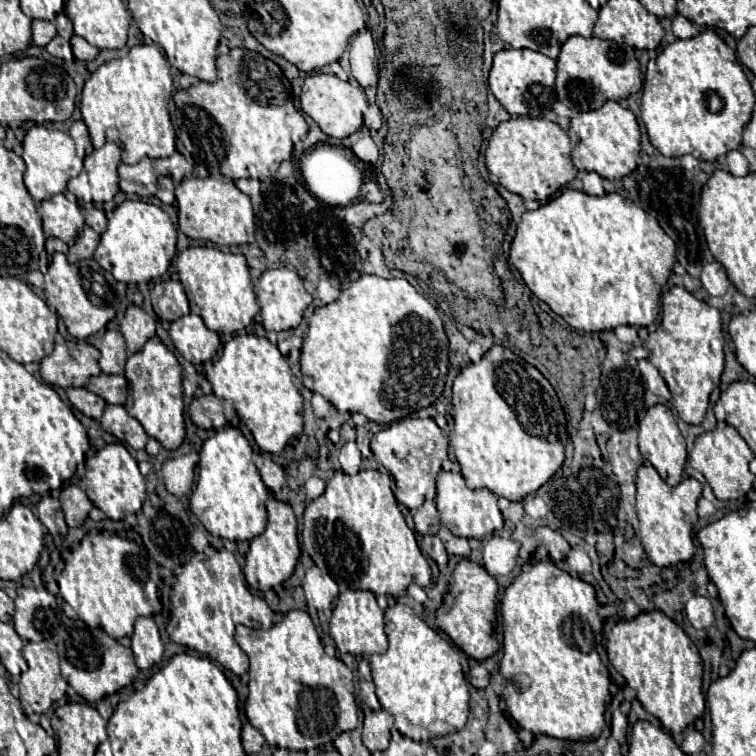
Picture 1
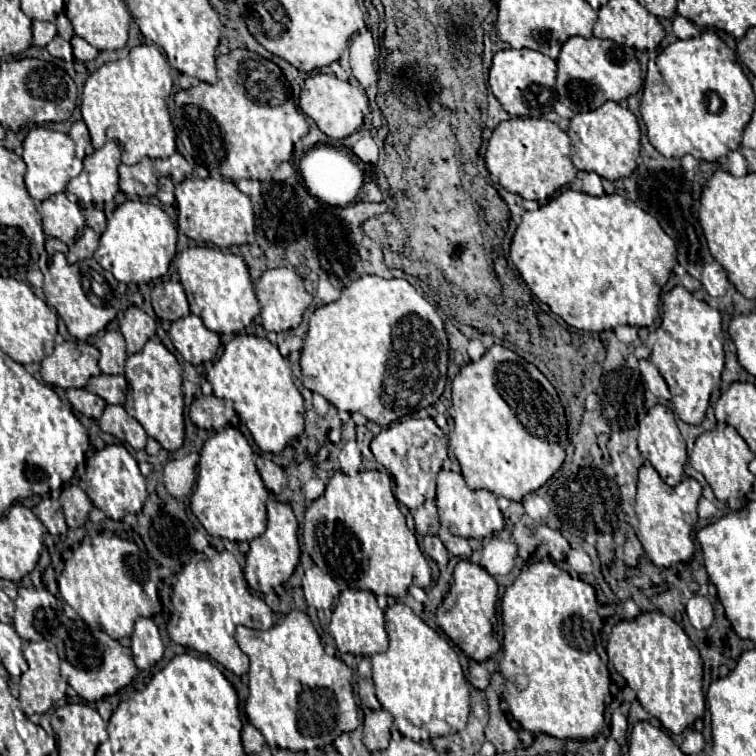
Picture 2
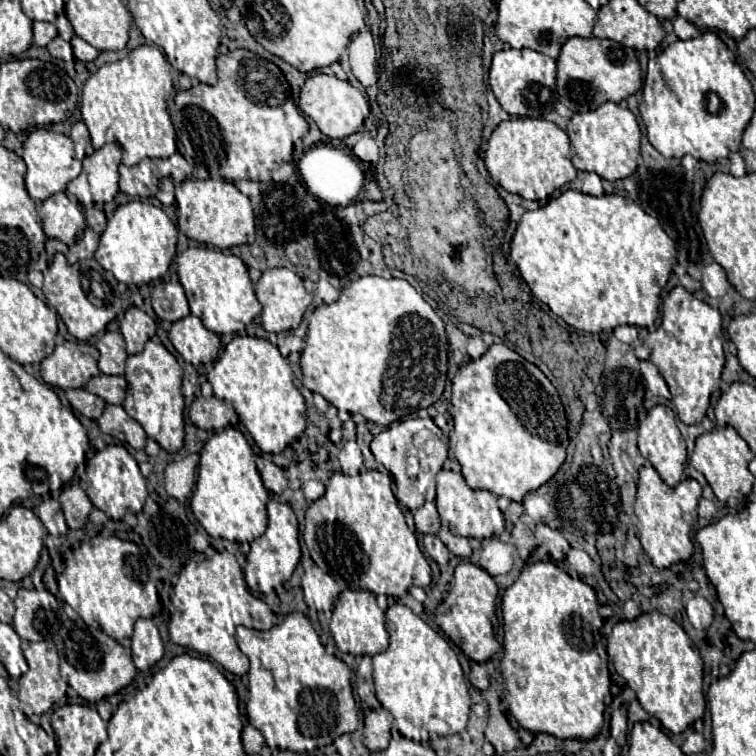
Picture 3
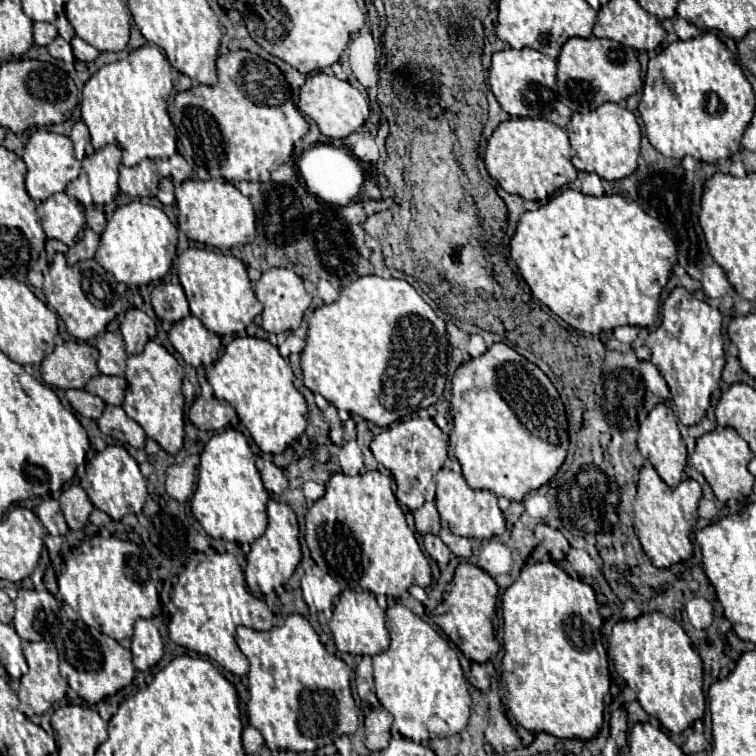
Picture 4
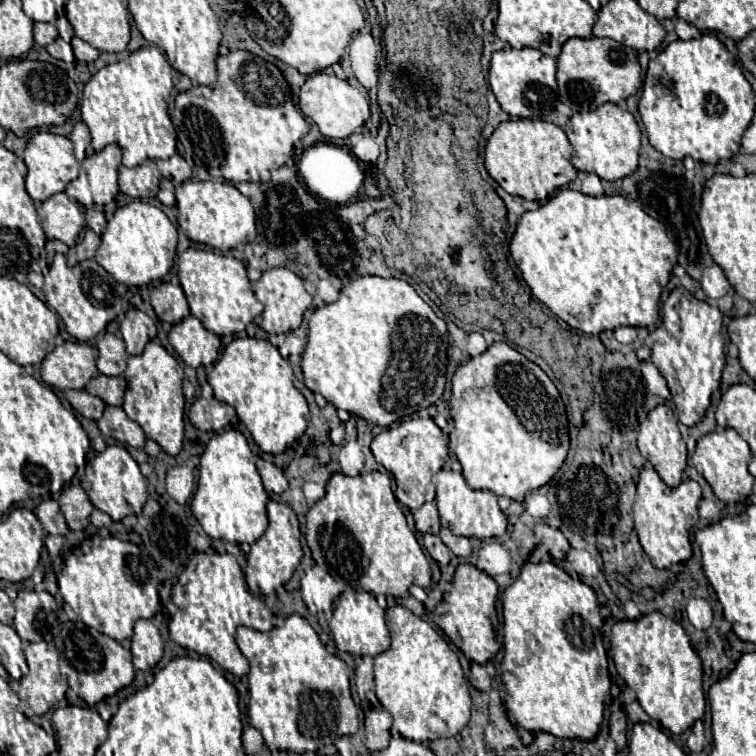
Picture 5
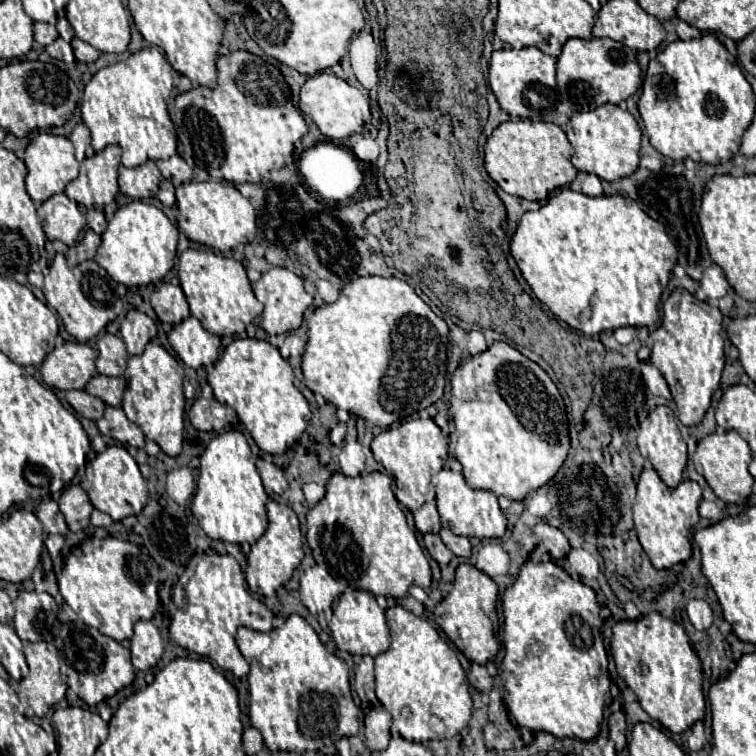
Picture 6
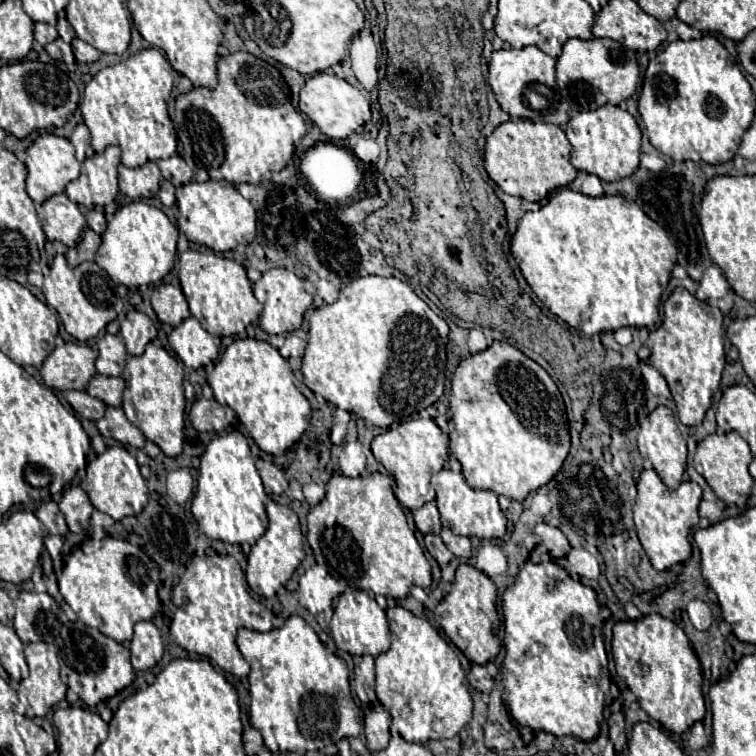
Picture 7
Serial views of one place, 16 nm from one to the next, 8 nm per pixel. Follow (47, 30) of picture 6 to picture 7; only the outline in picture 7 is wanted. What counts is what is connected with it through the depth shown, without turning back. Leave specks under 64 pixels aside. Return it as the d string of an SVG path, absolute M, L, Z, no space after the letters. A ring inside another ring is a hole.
M42 22L34 24L34 40L36 40L38 44L46 46L46 44L54 42L56 38L58 38L58 32L56 32L54 26L50 26L50 24L42 24Z

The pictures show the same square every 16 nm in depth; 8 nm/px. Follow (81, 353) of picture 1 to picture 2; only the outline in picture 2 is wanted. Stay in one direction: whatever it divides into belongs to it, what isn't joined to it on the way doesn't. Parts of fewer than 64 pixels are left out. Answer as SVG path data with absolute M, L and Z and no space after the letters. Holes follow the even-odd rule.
M64 342L42 360L40 376L50 386L84 388L92 376L100 374L100 352L88 342Z

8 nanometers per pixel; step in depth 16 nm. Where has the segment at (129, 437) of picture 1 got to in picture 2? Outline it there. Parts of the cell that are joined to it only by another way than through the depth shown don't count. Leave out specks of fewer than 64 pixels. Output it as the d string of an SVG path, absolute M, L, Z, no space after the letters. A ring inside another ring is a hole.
M108 404L102 418L100 418L100 428L112 436L116 436L120 442L130 444L134 450L142 450L146 446L146 432L140 426L138 420L126 414L124 406L112 406Z

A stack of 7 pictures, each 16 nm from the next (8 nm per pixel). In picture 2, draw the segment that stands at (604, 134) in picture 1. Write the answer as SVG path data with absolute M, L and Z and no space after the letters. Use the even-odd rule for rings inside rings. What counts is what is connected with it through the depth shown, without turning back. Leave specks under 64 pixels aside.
M606 102L598 110L576 114L570 120L568 136L574 146L572 164L578 170L596 172L606 180L618 180L630 176L636 170L636 160L640 154L640 126L636 116L618 102Z

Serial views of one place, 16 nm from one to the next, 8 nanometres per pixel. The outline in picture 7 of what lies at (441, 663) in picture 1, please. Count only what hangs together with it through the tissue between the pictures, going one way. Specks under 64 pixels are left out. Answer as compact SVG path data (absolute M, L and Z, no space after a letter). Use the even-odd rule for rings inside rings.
M402 606L388 608L386 618L388 618L390 634L392 634L392 644L384 654L376 656L376 696L378 696L378 700L392 714L394 726L398 728L402 738L408 742L426 744L428 740L456 736L472 718L472 698L468 692L468 680L466 680L466 674L462 670L456 652L438 634L436 628L432 628L426 620L416 618L410 610L402 608ZM434 718L442 724L442 728L444 728L442 732L436 732L432 728Z

